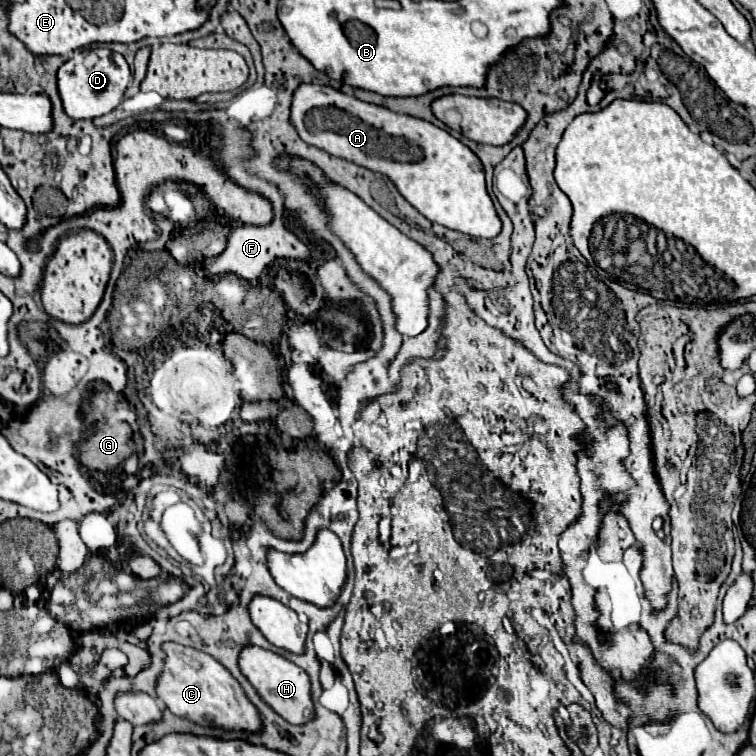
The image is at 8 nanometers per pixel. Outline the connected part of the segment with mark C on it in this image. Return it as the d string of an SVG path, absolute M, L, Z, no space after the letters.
M164 642L162 652L166 656L164 670L156 680L156 694L172 714L228 730L260 730L258 710L216 658L176 642Z

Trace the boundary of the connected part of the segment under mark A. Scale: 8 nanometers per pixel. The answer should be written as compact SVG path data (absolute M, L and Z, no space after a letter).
M316 84L296 88L290 122L306 144L388 176L398 192L430 222L474 238L494 238L500 232L478 156L446 130Z

